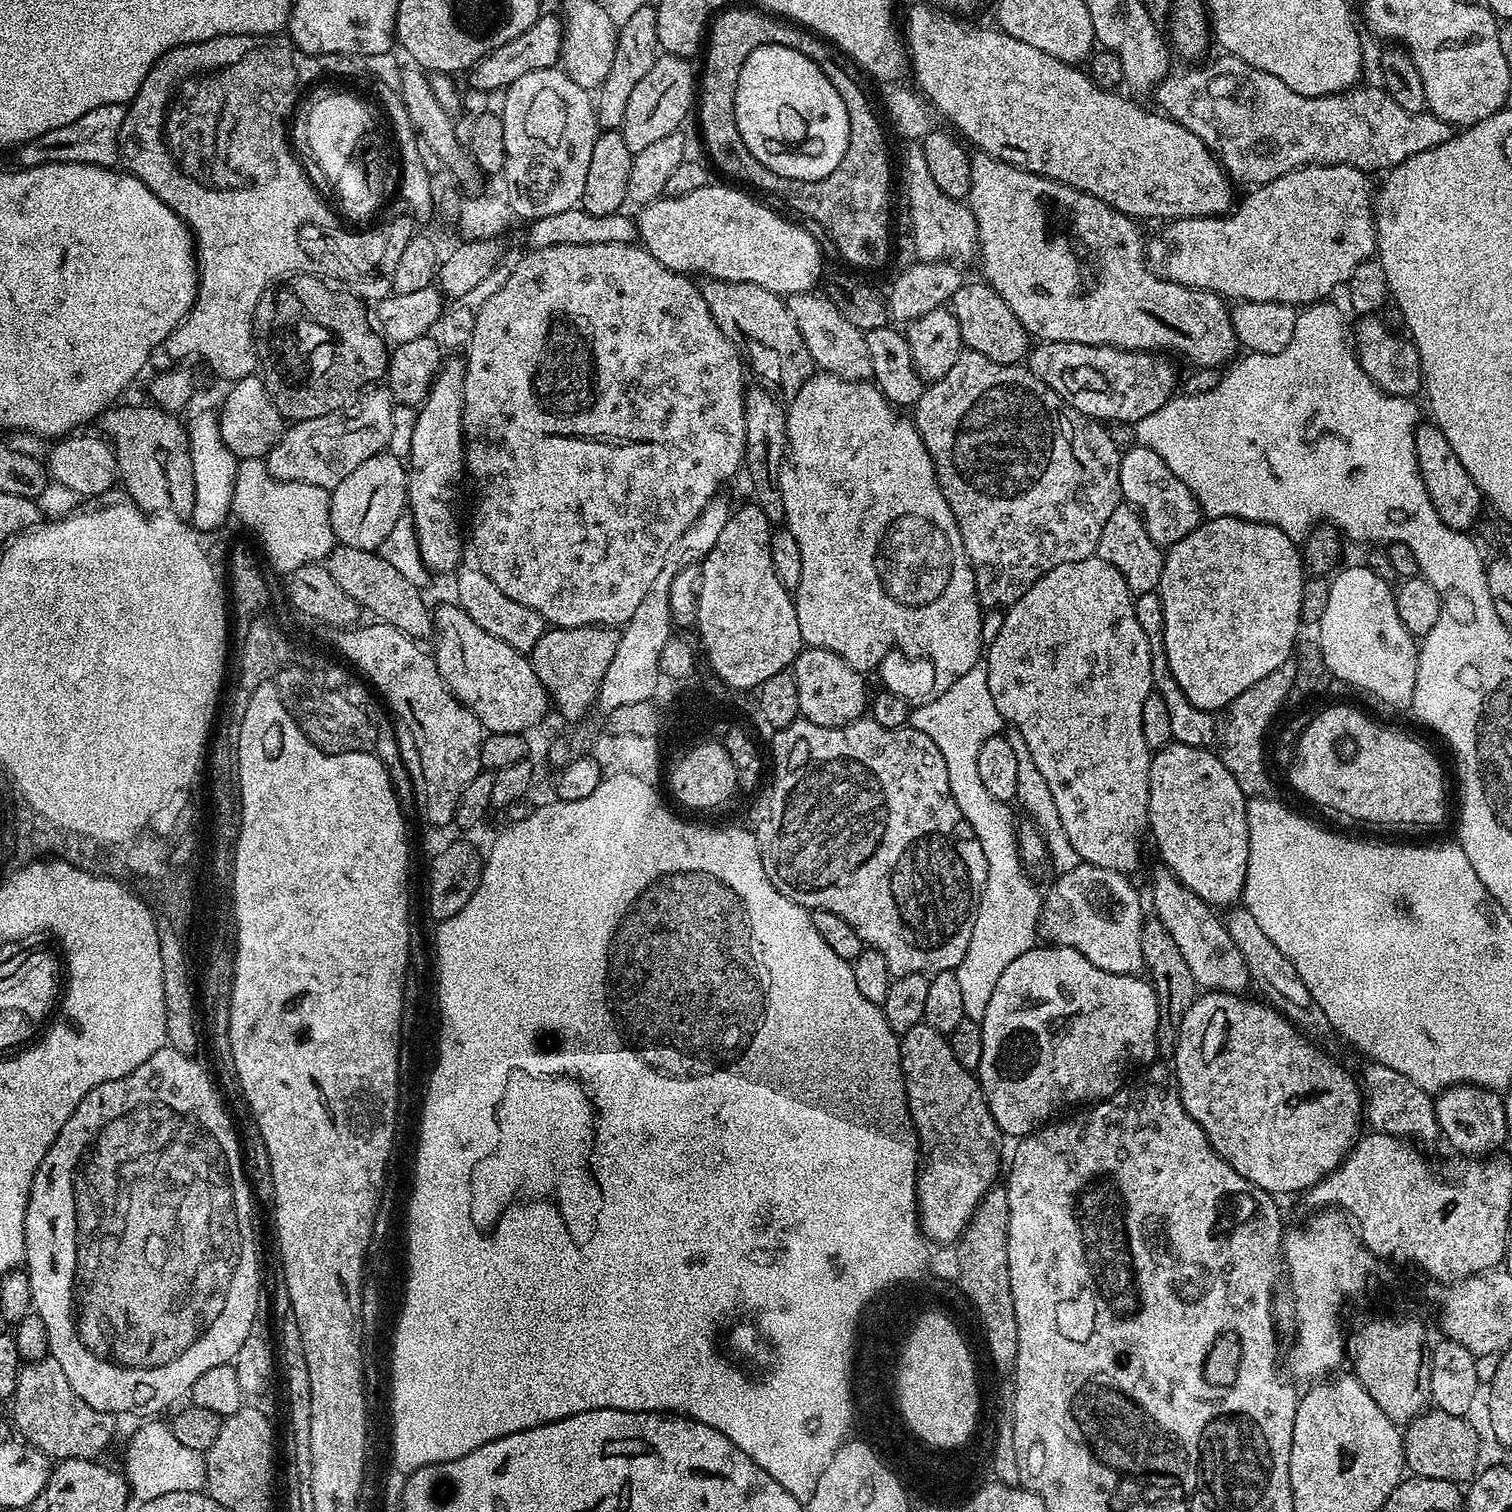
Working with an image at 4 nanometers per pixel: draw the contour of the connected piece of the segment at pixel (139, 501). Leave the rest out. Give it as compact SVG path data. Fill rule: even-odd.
M113 406L98 418L99 431L116 451L119 483L128 491L127 499L142 512L191 517L194 510L194 469L190 442L180 416L157 406L120 408Z

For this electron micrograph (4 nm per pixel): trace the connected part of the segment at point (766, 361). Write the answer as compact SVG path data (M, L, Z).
M711 278L705 279L703 282L705 284L699 285L700 293L706 306L710 306L710 314L714 318L714 322L718 322L718 330L722 330L722 334L726 334L726 338L730 338L730 342L740 349L743 359L750 365L751 371L752 368L756 371L756 376L760 379L757 381L774 399L791 402L798 394L798 390L802 390L804 383L814 375L814 363L787 303L775 292L750 282L730 282Z

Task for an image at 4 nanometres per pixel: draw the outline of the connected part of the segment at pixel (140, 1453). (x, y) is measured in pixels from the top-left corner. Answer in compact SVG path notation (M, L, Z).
M152 1418L144 1424L128 1440L128 1472L126 1479L129 1489L140 1495L141 1501L162 1498L162 1494L175 1492L199 1492L204 1488L206 1466L203 1455L190 1446L182 1446L178 1438L174 1438L171 1427L160 1418Z

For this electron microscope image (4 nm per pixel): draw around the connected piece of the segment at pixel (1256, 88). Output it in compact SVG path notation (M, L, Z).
M1220 54L1217 60L1212 60L1201 68L1192 68L1189 72L1178 73L1177 76L1169 74L1163 77L1155 92L1157 91L1157 102L1165 108L1161 109L1177 124L1197 136L1213 156L1219 159L1229 177L1237 181L1244 180L1247 176L1256 180L1252 182L1267 181L1270 174L1279 173L1285 167L1284 156L1289 156L1292 162L1349 164L1365 170L1391 170L1414 154L1436 148L1452 139L1453 125L1432 112L1402 110L1402 106L1398 106L1398 102L1394 102L1394 98L1390 98L1383 87L1360 87L1353 86L1329 96L1303 96L1290 90L1286 82L1274 78L1274 74L1266 74L1242 62L1242 58L1237 56Z

